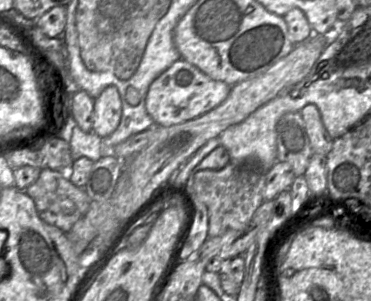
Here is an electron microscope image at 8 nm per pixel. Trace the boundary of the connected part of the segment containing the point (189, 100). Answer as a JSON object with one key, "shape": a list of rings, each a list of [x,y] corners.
{"shape":[[[179,59],[150,84],[145,107],[156,125],[169,127],[200,117],[216,108],[228,97],[231,88],[223,81],[210,78],[191,63]]]}

